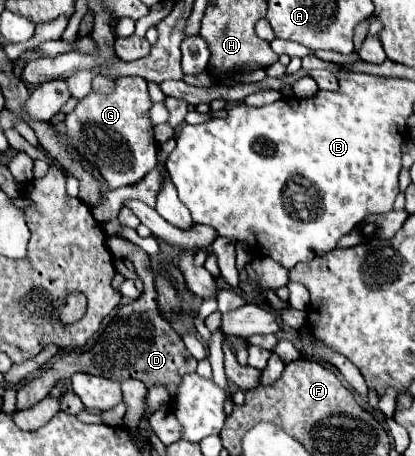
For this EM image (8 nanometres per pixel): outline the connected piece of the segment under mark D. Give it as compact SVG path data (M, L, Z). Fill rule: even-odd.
M109 237L107 247L111 249L113 255L121 255L123 259L133 261L135 273L139 275L139 279L145 285L141 299L133 301L129 305L123 305L119 309L119 315L115 315L107 325L109 335L99 337L91 351L63 353L57 357L53 367L49 367L41 373L41 377L19 387L17 409L31 409L33 405L37 405L41 399L45 399L51 393L51 389L57 385L57 381L69 379L77 371L87 371L91 375L101 375L101 377L107 377L113 381L133 377L133 379L141 379L147 387L151 387L155 383L163 383L163 385L167 385L169 393L173 395L175 385L181 381L183 373L193 373L197 369L197 359L193 359L193 355L185 349L177 331L157 311L157 291L155 291L155 273L151 269L151 257L139 245L129 243L127 239L121 239L121 237Z

